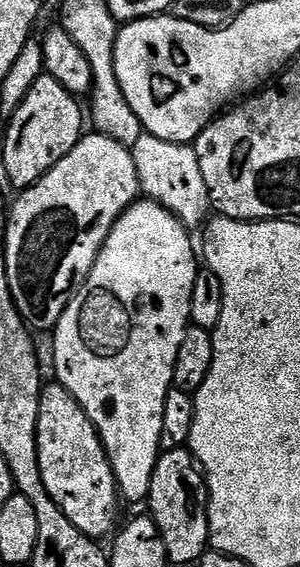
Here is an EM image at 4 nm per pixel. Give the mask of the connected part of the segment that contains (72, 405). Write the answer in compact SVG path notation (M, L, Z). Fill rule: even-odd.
M46 383L42 387L38 416L38 458L40 475L44 475L48 495L52 495L56 507L60 507L60 511L72 519L81 533L103 539L106 536L109 538L119 528L120 494L106 448L102 446L96 427L92 419L88 419L84 407L80 407L76 398L57 383Z

